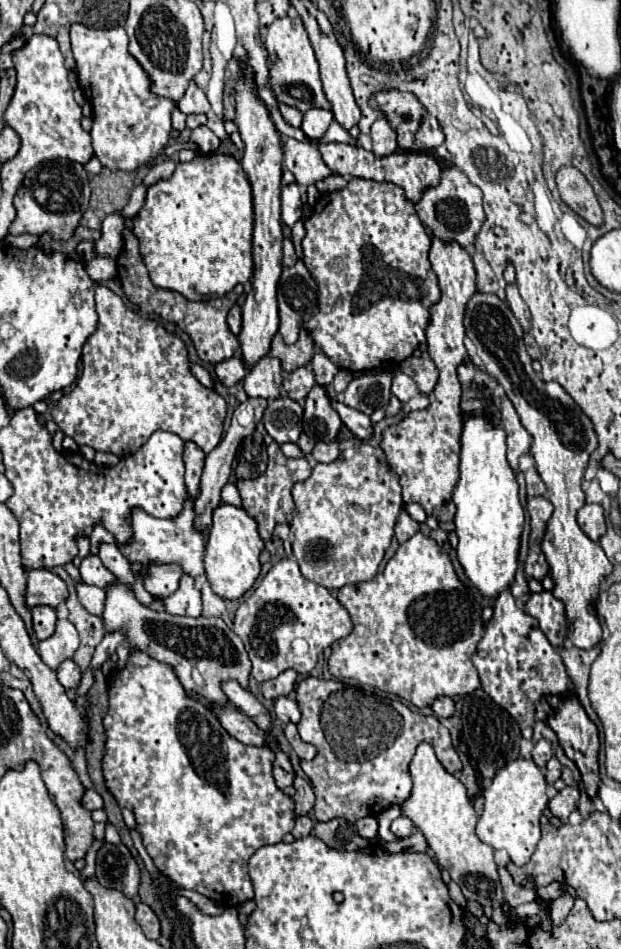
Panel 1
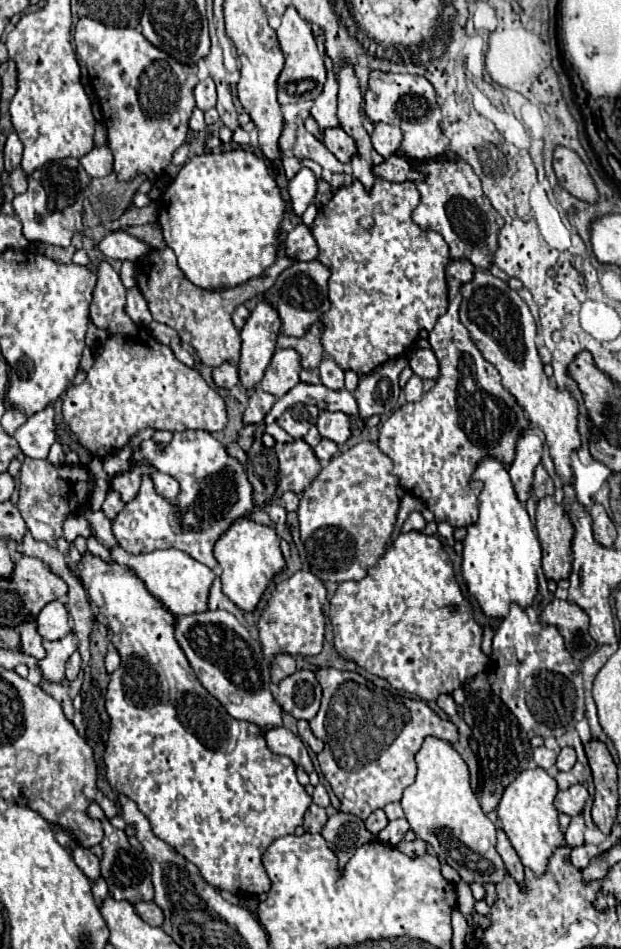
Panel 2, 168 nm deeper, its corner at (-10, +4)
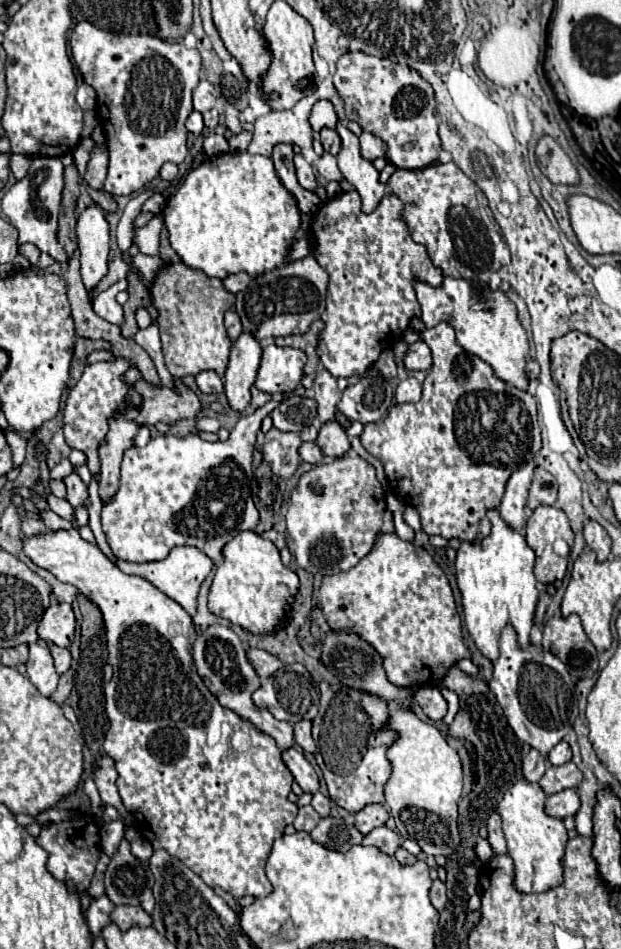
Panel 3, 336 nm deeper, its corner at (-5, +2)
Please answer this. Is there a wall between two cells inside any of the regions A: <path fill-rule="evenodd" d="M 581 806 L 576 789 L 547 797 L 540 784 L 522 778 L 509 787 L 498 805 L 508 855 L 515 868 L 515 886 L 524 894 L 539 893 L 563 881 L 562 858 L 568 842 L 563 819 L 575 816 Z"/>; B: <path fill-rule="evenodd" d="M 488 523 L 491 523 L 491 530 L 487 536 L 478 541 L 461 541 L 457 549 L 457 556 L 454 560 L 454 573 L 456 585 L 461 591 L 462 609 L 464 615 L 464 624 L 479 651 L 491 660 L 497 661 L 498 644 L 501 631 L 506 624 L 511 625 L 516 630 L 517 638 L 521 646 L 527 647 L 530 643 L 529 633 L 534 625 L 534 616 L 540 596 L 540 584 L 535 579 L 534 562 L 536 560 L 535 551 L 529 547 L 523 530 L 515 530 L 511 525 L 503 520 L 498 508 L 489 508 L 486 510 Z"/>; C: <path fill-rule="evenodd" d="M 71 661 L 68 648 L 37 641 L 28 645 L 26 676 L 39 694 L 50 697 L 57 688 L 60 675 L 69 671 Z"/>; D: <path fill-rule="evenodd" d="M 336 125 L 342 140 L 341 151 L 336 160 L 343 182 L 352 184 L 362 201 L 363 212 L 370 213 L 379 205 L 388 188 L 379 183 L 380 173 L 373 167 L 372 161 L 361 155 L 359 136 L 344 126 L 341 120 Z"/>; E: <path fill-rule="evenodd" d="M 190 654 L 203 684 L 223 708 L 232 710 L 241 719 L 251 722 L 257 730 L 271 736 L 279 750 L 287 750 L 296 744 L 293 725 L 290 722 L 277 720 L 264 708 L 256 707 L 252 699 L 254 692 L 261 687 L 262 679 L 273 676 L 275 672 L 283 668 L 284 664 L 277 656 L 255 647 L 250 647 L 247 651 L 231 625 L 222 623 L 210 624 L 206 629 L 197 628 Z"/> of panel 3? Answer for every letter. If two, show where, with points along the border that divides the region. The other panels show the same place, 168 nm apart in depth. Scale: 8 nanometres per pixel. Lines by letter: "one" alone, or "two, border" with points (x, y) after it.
A: two, border (548, 797), (544, 803), (544, 810), (550, 815), (562, 819)
B: one
C: two, border (48, 643), (47, 647), (52, 656), (54, 669), (59, 675)
D: one
E: two, border (247, 651), (249, 660), (261, 679)

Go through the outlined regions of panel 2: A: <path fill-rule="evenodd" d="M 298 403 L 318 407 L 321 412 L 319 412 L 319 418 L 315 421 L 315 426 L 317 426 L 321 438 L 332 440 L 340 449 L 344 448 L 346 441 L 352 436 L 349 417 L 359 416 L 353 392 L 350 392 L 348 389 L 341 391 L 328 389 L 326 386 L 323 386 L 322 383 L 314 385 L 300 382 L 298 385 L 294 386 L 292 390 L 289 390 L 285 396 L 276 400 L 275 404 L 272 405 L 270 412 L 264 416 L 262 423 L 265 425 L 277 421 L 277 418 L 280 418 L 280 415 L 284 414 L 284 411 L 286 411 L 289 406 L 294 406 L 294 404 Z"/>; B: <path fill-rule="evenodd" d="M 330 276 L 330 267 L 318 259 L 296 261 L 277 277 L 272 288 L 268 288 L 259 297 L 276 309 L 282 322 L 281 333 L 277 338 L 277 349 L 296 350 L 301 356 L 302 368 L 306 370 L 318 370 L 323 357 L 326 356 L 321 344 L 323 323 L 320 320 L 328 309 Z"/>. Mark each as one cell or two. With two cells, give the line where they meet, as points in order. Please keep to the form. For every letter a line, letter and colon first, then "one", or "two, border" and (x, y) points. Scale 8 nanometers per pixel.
A: two, border (321, 411), (324, 409), (330, 411), (340, 410), (349, 416)
B: two, border (319, 321), (299, 337), (281, 333)

